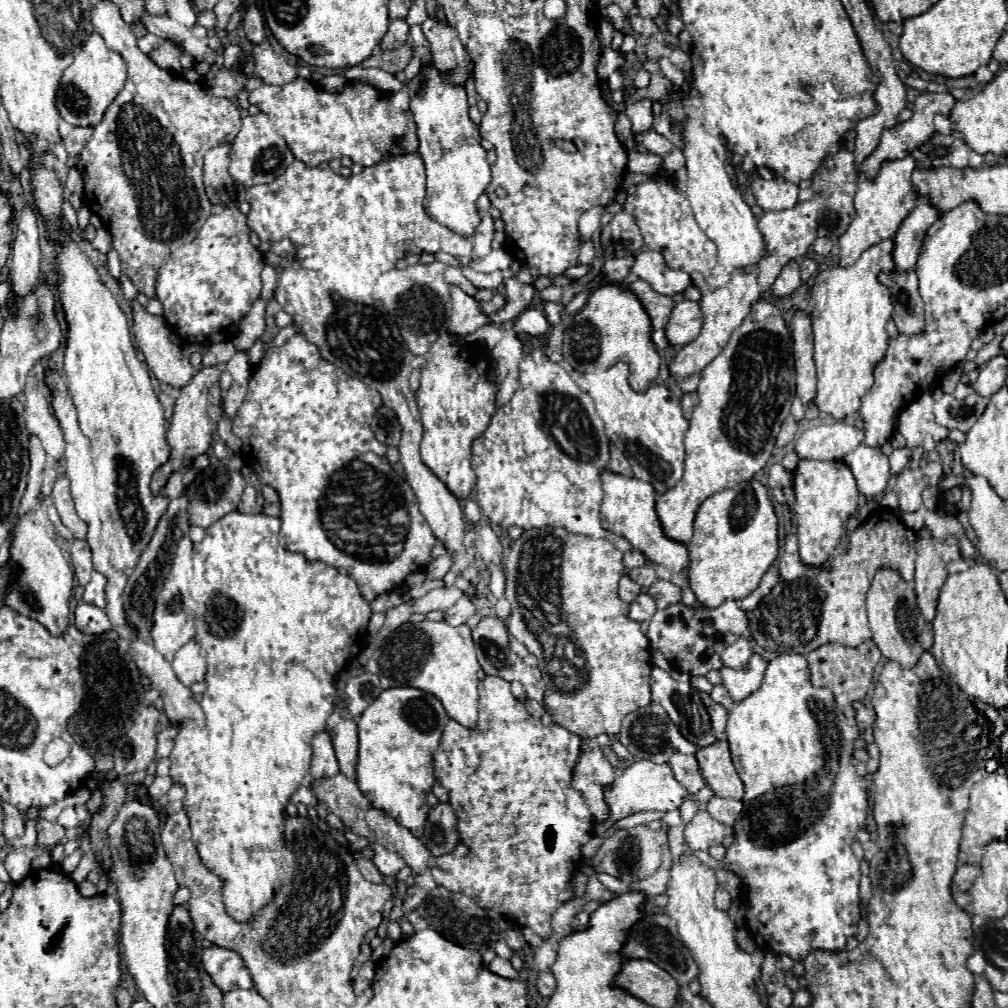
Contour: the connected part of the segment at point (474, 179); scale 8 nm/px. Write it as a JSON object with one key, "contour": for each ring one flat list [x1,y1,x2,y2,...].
{"contour":[[422,68,422,74,408,84,410,112,418,126,418,154,426,168,424,210,448,230,472,238,480,224,476,200,490,184,490,164,480,146,478,128,468,118,468,102,462,86,446,84,436,68]]}

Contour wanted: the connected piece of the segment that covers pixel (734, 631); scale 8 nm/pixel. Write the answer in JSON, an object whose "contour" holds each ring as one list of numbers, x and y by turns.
{"contour":[[726,600,718,608,688,608,674,604,664,610,656,610,648,624,648,640,654,650,660,650,674,670,688,672,692,676,706,676,714,668,722,668,720,654,736,638,748,632,748,618,734,600]]}

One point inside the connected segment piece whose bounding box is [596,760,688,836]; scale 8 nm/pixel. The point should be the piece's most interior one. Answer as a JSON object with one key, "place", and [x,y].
{"place":[644,785]}

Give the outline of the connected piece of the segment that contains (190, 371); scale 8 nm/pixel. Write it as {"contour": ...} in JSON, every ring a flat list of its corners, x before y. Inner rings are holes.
{"contour":[[132,302,132,310,134,310,134,328,132,328,134,330,134,338,136,338,138,348,146,356,148,368,154,372,154,376,158,378,160,384,168,384,168,386,180,390,182,386,186,386,192,380,192,376,198,370,188,362,188,358,184,358,182,350,172,342,170,328,168,328,168,324,166,324,166,320,162,316,148,314,138,302]]}

